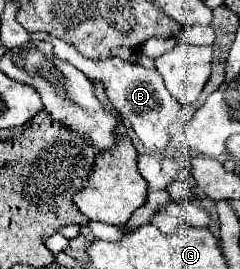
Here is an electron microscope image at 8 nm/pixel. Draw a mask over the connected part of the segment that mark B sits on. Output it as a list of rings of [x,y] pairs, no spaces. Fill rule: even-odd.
[[[32,32],[30,40],[34,42],[50,42],[54,46],[54,56],[78,66],[88,78],[100,80],[106,86],[108,98],[112,100],[114,108],[120,112],[124,120],[128,120],[138,134],[140,142],[148,150],[162,150],[168,146],[168,136],[170,136],[170,126],[176,124],[182,118],[182,106],[174,96],[166,90],[162,76],[156,70],[146,70],[134,62],[126,62],[122,58],[108,58],[108,60],[88,60],[82,54],[76,52],[76,48],[62,38],[56,38],[46,32]]]

